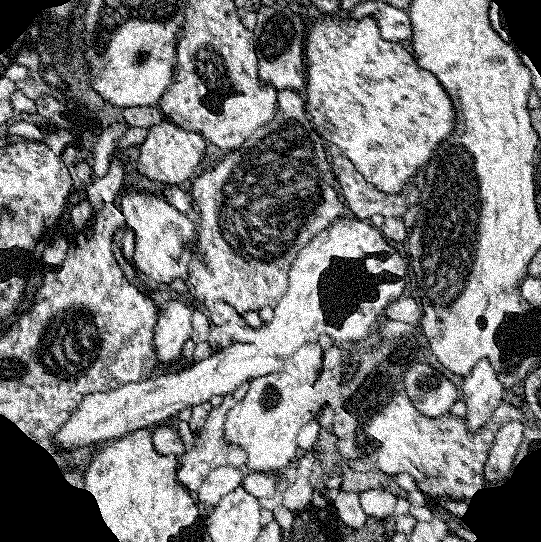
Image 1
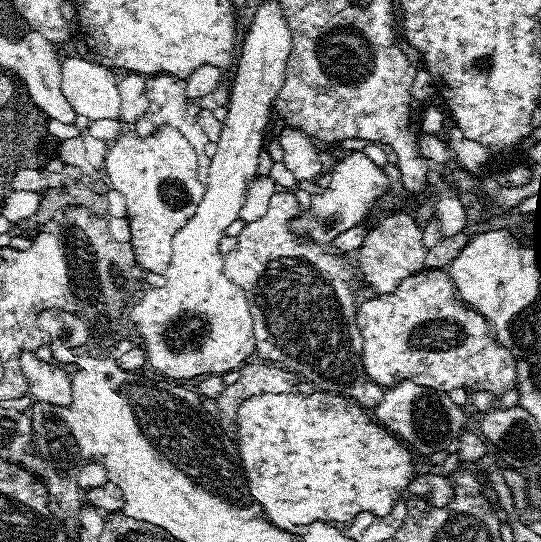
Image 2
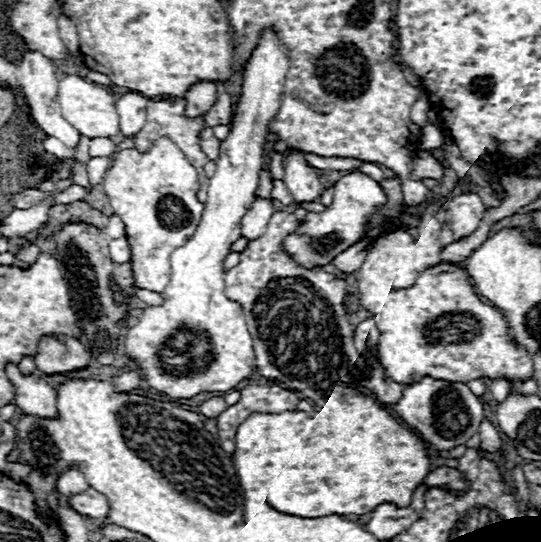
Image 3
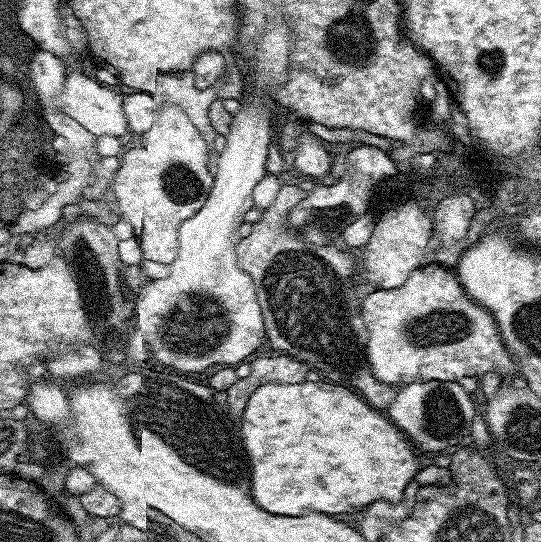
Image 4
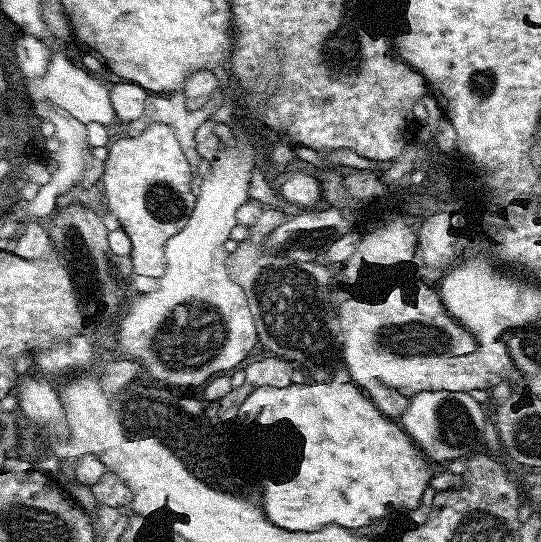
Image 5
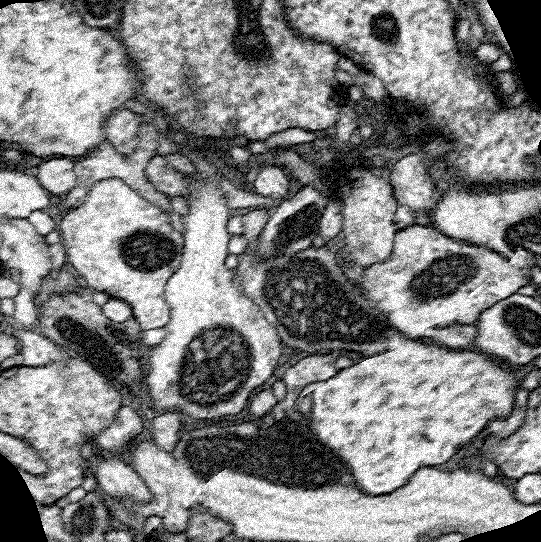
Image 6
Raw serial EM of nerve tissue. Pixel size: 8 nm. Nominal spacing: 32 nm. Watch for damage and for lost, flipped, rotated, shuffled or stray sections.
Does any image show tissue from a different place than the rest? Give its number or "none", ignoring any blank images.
none

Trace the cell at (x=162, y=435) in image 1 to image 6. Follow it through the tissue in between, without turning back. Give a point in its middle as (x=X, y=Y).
(x=120, y=127)

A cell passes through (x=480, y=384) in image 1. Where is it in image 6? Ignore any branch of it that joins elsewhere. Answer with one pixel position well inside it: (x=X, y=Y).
(x=117, y=479)

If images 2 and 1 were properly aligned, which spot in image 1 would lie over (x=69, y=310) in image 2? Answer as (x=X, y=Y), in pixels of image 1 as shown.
(x=405, y=390)

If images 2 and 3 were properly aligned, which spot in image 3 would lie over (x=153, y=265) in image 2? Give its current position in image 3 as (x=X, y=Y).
(x=153, y=284)

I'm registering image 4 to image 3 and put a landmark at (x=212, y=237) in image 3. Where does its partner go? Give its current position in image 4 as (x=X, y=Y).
(x=221, y=210)

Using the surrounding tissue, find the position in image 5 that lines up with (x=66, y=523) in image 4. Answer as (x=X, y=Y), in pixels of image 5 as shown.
(x=78, y=515)

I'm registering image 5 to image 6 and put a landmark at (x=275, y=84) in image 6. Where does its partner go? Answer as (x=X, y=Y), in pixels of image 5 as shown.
(x=350, y=96)

